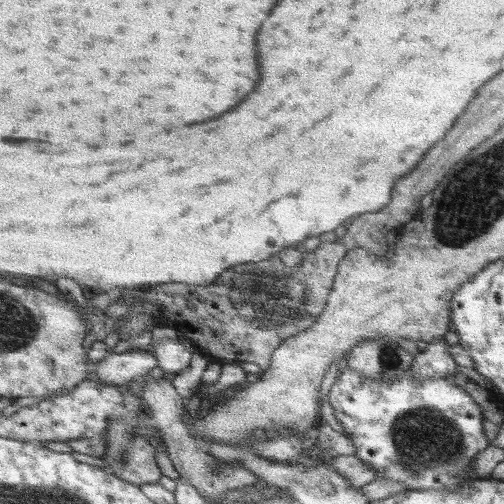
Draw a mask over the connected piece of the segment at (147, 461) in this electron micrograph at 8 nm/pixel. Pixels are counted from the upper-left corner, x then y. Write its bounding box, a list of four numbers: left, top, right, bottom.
[101,412,166,486]

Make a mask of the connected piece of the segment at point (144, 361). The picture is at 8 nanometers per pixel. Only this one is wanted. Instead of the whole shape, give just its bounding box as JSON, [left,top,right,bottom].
[95,348,158,387]

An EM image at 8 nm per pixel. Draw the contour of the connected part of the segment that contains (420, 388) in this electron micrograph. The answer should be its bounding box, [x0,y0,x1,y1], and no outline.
[325,365,490,491]

